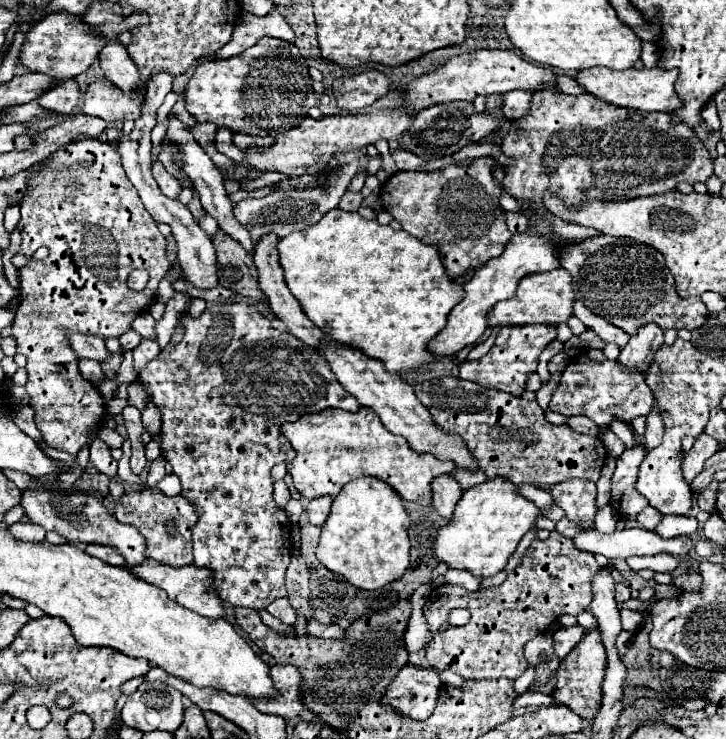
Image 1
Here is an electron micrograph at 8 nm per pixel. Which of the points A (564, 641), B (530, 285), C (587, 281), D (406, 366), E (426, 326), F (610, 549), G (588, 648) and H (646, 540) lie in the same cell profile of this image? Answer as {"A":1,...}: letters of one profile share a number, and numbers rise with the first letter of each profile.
{"A":1,"B":2,"C":3,"D":4,"E":4,"F":5,"G":6,"H":5}

